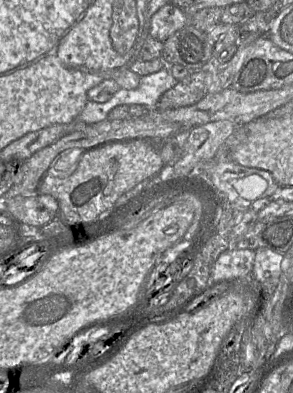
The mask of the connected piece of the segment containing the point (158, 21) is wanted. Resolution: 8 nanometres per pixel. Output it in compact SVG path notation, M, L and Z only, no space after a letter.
M167 3L158 9L150 19L148 36L164 42L173 33L184 27L189 17L183 9Z

